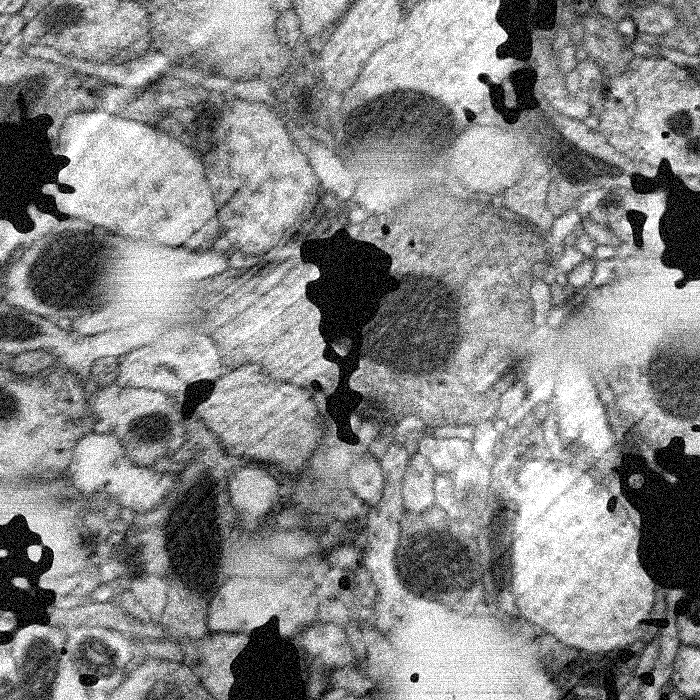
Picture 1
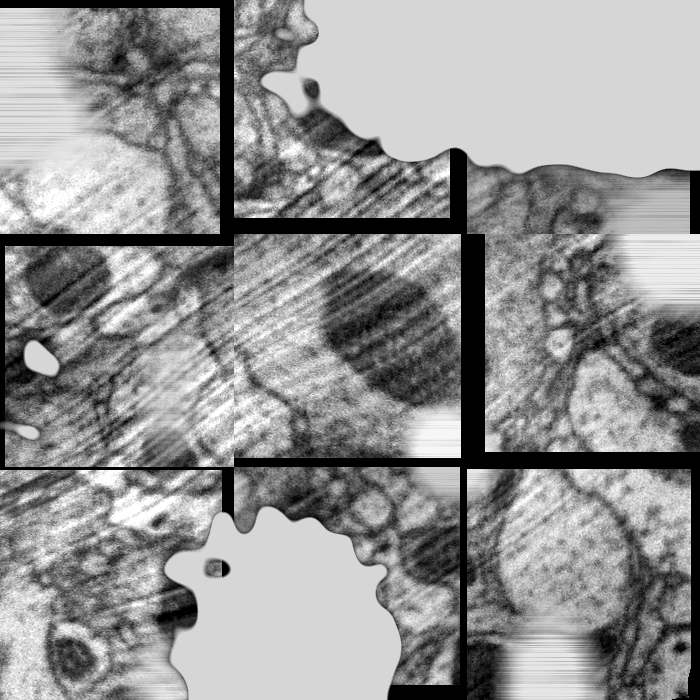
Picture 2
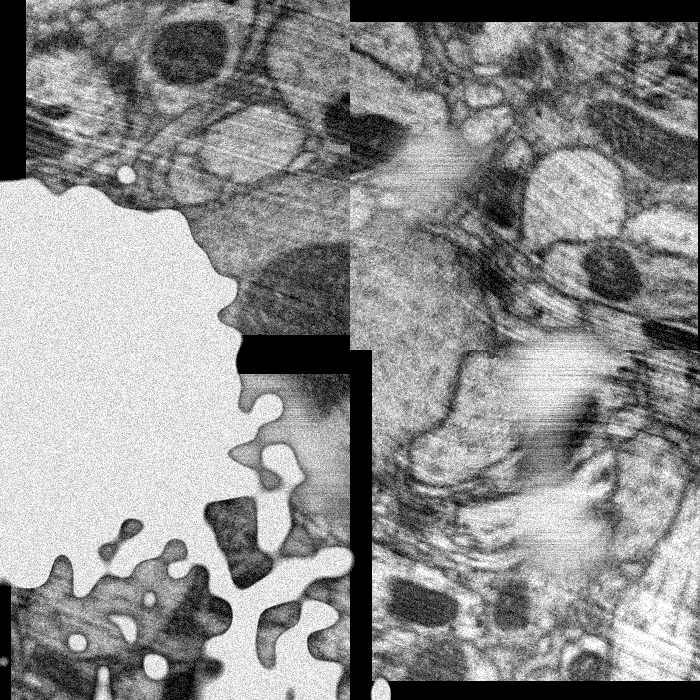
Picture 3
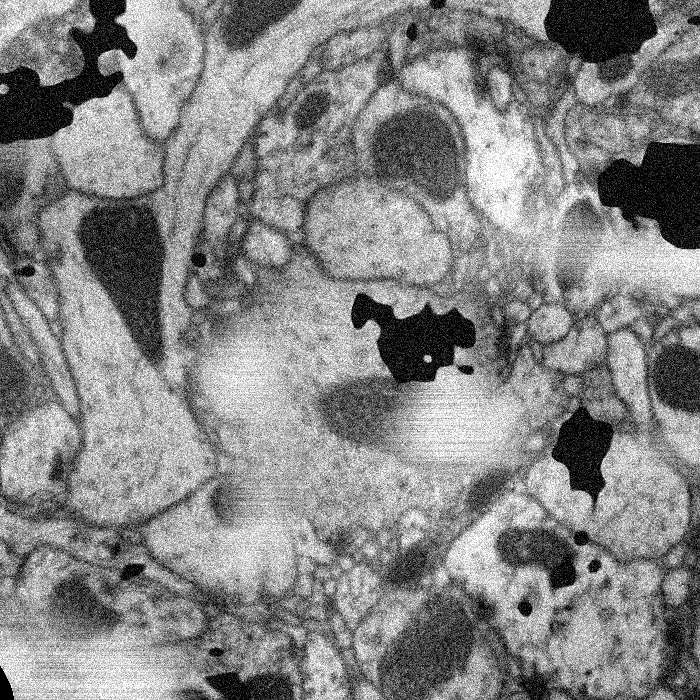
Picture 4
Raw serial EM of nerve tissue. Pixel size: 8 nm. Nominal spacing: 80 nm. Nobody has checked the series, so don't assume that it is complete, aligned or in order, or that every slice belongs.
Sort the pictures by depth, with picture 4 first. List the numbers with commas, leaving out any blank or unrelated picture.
4, 3, 2, 1

